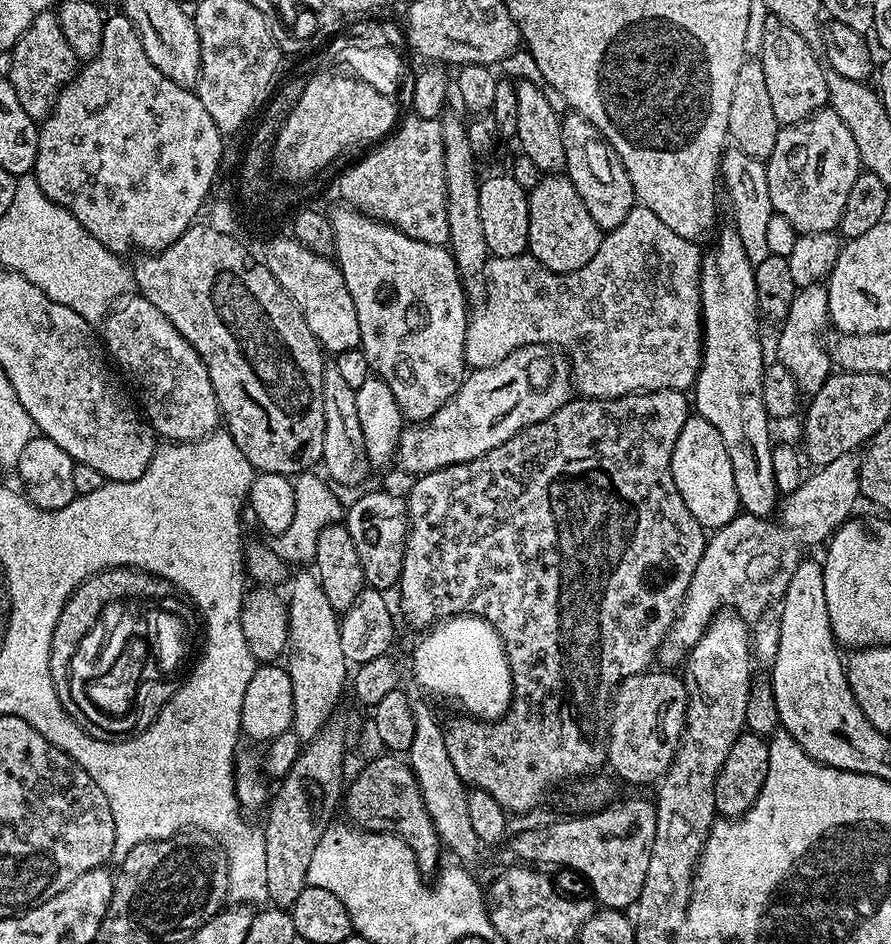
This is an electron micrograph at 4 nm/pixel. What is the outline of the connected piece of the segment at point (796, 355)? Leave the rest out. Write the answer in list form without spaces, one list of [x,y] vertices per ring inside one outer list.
[[[815,284],[799,289],[794,302],[790,302],[788,316],[782,322],[781,328],[784,329],[776,340],[775,359],[782,366],[786,366],[790,374],[794,374],[801,393],[815,394],[828,381],[828,377],[833,375],[834,365],[829,345],[826,340],[824,344],[823,338],[820,337],[824,327],[828,328],[829,324],[827,287],[824,284]]]

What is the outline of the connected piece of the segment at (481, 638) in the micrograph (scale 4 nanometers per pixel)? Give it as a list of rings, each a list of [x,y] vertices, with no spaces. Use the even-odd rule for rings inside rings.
[[[453,616],[421,636],[412,652],[412,672],[425,693],[445,692],[485,722],[495,722],[507,712],[512,702],[512,671],[502,638],[490,622],[480,616]]]

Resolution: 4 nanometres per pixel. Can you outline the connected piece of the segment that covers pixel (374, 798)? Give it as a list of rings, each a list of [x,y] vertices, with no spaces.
[[[380,754],[368,761],[369,764],[353,778],[352,785],[351,780],[347,785],[346,795],[342,800],[343,811],[344,808],[348,811],[348,816],[352,819],[349,821],[361,830],[394,832],[401,836],[410,846],[410,850],[414,850],[414,858],[421,873],[435,873],[436,863],[440,860],[440,852],[442,853],[442,843],[424,805],[416,775],[403,759],[392,754]]]

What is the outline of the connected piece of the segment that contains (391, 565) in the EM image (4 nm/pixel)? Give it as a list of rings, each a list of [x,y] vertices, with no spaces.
[[[368,492],[360,496],[346,508],[346,523],[350,538],[354,538],[354,547],[358,550],[358,559],[362,561],[364,583],[370,588],[381,590],[395,589],[400,582],[404,569],[404,551],[408,545],[408,501],[403,495],[395,496],[392,492]]]

